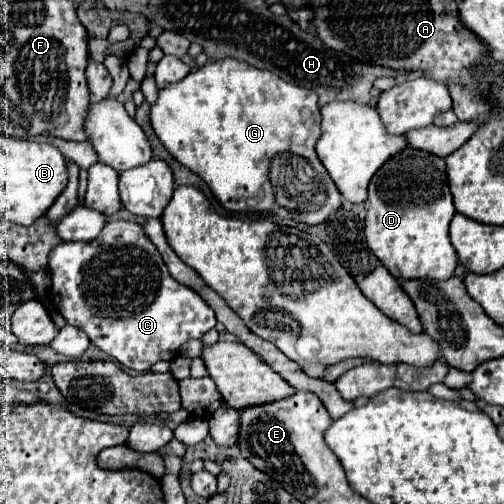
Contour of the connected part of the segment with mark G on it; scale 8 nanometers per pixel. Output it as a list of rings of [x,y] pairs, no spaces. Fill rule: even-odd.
[[[235,58],[207,62],[205,66],[191,70],[183,80],[159,88],[157,100],[151,104],[151,126],[161,144],[183,166],[205,180],[215,198],[227,210],[273,212],[281,218],[289,218],[309,226],[325,222],[341,208],[341,194],[337,188],[333,188],[329,174],[315,154],[315,142],[321,136],[319,124],[321,114],[317,94],[301,90],[299,86],[283,82],[269,70],[259,70]]]

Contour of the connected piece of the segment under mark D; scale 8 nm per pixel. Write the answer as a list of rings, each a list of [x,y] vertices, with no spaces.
[[[407,146],[373,174],[367,204],[367,246],[395,278],[447,280],[453,276],[457,254],[449,240],[449,222],[455,206],[443,158]]]

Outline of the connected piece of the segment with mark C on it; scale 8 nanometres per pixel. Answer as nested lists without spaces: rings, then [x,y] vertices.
[[[107,222],[91,242],[63,242],[55,246],[49,254],[47,268],[51,272],[51,294],[57,298],[53,304],[65,322],[87,332],[97,348],[137,372],[147,372],[159,360],[173,360],[185,340],[201,338],[217,324],[215,312],[205,300],[169,276],[161,254],[157,254],[153,242],[145,238],[145,232],[135,222]]]

